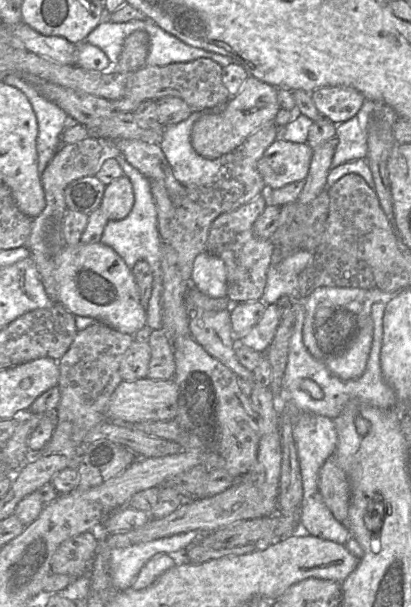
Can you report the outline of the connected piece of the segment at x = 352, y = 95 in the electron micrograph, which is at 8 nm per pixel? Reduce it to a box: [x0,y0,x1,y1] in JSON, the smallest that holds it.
[312,86,366,124]

